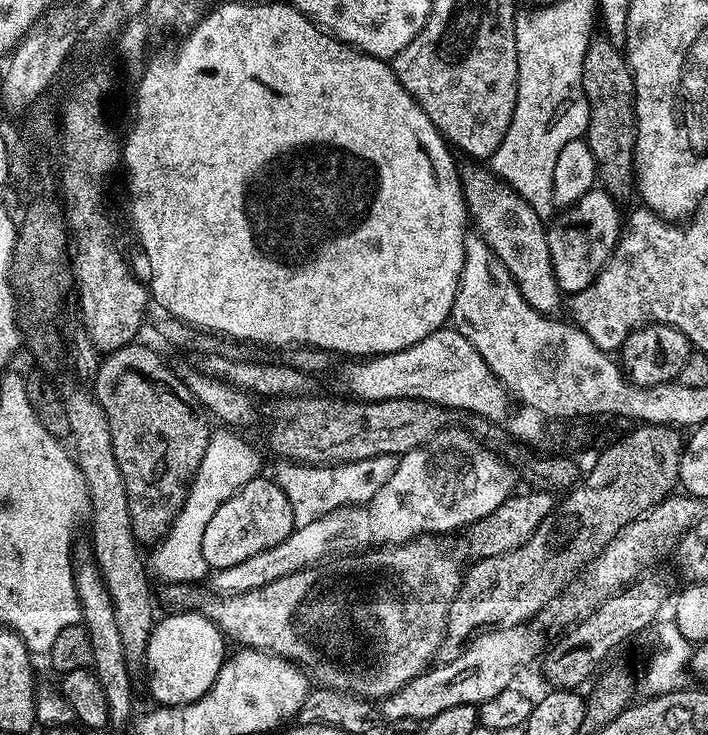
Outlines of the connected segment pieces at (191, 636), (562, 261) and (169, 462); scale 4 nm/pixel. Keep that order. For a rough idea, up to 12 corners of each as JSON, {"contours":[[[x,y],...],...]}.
{"contours":[[[200,612],[152,625],[148,692],[193,704],[218,678],[226,637]],[[594,186],[551,217],[561,293],[586,290],[620,239],[622,212]],[[152,348],[101,359],[94,397],[141,545],[167,536],[209,413]]]}

